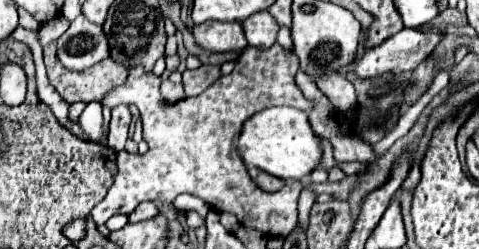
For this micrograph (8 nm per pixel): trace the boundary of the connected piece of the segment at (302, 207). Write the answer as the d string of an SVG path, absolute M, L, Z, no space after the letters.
M302 190L302 194L300 194L300 200L298 200L298 210L300 210L300 224L302 224L302 228L306 228L308 226L308 214L310 214L310 208L312 208L312 204L316 202L316 194L312 194L310 190Z

